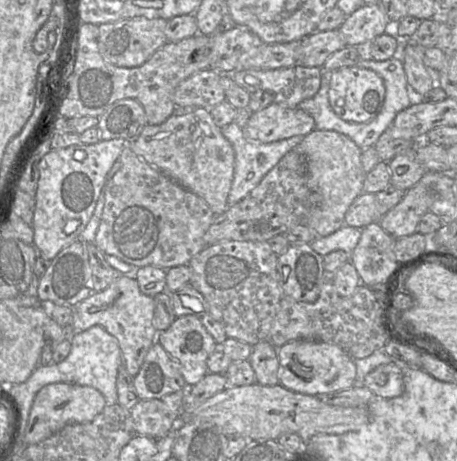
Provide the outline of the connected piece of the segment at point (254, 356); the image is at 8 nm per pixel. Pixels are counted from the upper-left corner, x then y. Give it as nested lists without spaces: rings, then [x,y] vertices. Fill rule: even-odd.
[[[262,340],[252,347],[249,363],[255,373],[256,382],[263,386],[279,383],[277,349],[269,341]]]

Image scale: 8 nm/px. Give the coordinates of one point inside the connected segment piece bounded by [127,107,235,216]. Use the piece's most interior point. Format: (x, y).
(189, 148)

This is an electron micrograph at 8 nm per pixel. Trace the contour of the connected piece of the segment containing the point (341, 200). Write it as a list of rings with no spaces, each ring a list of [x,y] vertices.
[[[314,129],[303,137],[297,151],[301,152],[307,161],[309,186],[316,196],[316,206],[307,217],[305,223],[319,237],[327,236],[340,229],[344,224],[345,214],[350,205],[363,193],[363,182],[367,173],[363,170],[362,150],[349,137],[336,131]]]

